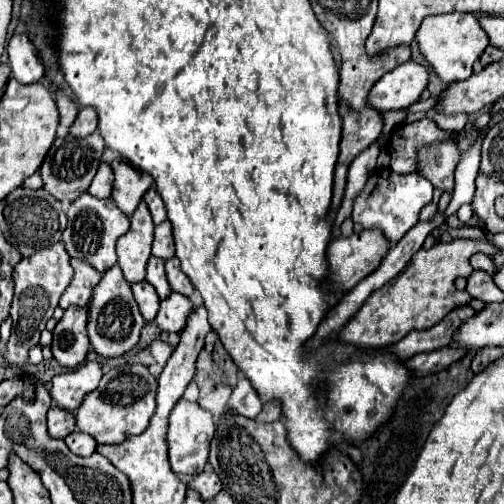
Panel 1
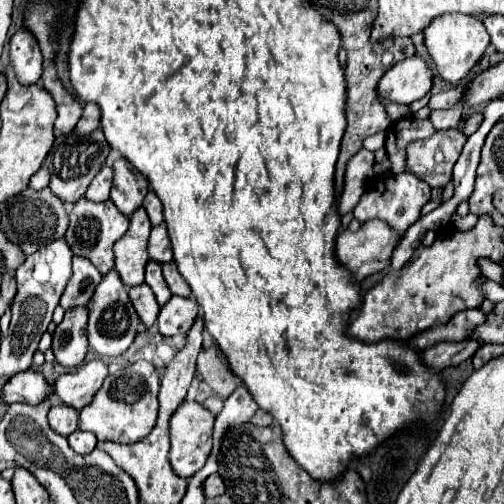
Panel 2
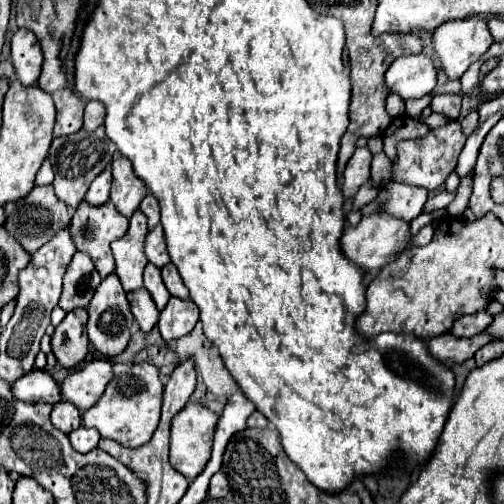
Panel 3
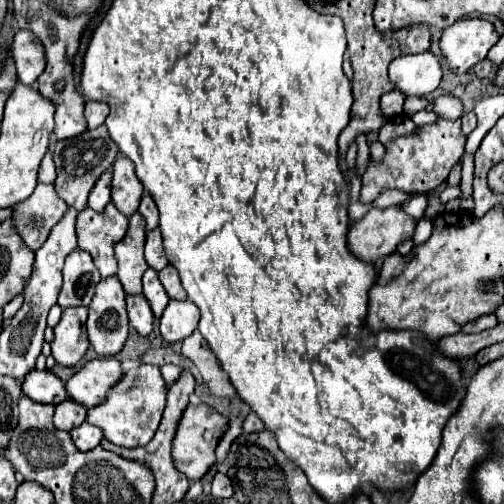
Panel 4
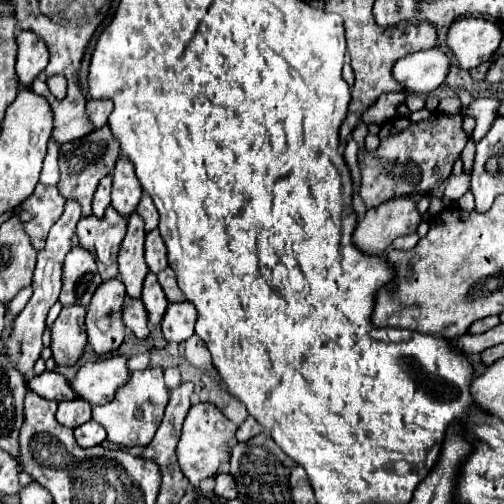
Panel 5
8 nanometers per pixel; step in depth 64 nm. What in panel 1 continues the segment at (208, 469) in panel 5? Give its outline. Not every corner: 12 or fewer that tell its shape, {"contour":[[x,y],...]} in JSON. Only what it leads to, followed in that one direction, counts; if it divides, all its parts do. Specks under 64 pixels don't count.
{"contour":[[180,400],[170,414],[176,474],[200,474],[216,432],[210,412]]}

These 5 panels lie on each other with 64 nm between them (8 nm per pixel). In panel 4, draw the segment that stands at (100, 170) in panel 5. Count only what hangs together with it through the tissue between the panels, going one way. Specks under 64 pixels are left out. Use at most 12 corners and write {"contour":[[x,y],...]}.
{"contour":[[106,126],[60,140],[56,192],[82,212],[96,180],[112,168]]}

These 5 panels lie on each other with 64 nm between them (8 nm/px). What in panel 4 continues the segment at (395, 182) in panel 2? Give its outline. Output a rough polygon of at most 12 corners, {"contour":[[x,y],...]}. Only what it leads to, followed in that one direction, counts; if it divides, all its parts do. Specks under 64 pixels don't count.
{"contour":[[416,194],[402,202],[412,218],[420,220],[426,210],[426,196]]}

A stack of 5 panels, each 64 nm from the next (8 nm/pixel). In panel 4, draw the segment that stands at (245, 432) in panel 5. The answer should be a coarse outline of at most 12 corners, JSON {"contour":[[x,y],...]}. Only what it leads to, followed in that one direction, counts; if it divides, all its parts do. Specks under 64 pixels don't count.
{"contour":[[248,414],[242,422],[242,432],[252,434],[264,430],[256,414]]}

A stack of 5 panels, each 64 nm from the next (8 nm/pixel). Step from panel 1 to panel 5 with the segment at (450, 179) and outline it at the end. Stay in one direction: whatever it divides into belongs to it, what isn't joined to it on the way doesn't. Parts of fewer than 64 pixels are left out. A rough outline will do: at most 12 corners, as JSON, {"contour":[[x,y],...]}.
{"contour":[[434,112],[358,150],[368,208],[438,188],[468,134]]}

